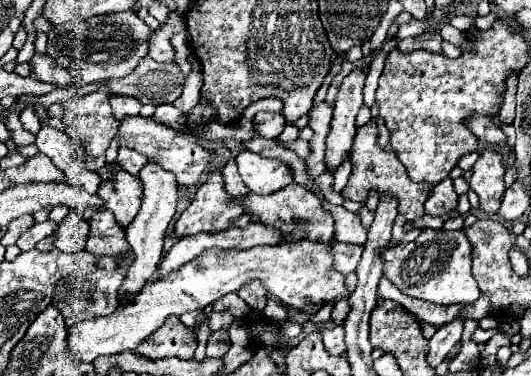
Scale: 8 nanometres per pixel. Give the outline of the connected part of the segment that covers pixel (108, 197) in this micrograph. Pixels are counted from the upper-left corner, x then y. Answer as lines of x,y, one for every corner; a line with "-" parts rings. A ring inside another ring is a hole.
116,172
116,180
112,184
100,184
100,198
106,202
106,210
110,210
116,222
122,228
128,228
142,204
142,184
138,178
128,172

